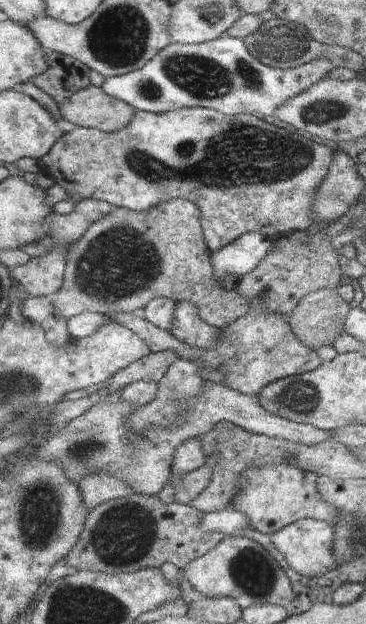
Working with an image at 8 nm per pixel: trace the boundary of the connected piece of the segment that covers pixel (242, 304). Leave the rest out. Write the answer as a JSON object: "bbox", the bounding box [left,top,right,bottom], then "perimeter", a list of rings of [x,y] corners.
{"bbox":[53,198,250,328],"perimeter":[[[176,198],[162,202],[162,204],[158,204],[158,206],[154,206],[150,210],[142,210],[140,212],[134,212],[128,210],[128,208],[114,208],[113,213],[110,213],[98,222],[94,222],[85,236],[80,241],[77,241],[69,250],[68,260],[65,262],[65,282],[61,290],[53,297],[54,306],[68,320],[78,317],[78,314],[86,314],[87,311],[105,316],[108,316],[108,314],[132,314],[135,310],[144,309],[154,298],[160,297],[166,298],[175,304],[178,304],[178,302],[194,302],[194,306],[198,306],[199,318],[203,318],[203,321],[208,326],[212,326],[212,328],[228,326],[236,318],[244,316],[248,312],[250,304],[248,304],[248,300],[244,296],[240,296],[240,292],[236,292],[235,289],[224,289],[216,283],[216,280],[212,279],[213,267],[211,266],[211,258],[208,253],[209,250],[206,248],[206,242],[204,242],[204,236],[202,236],[200,213],[198,212],[198,206],[194,206],[194,202],[186,202]]]}

